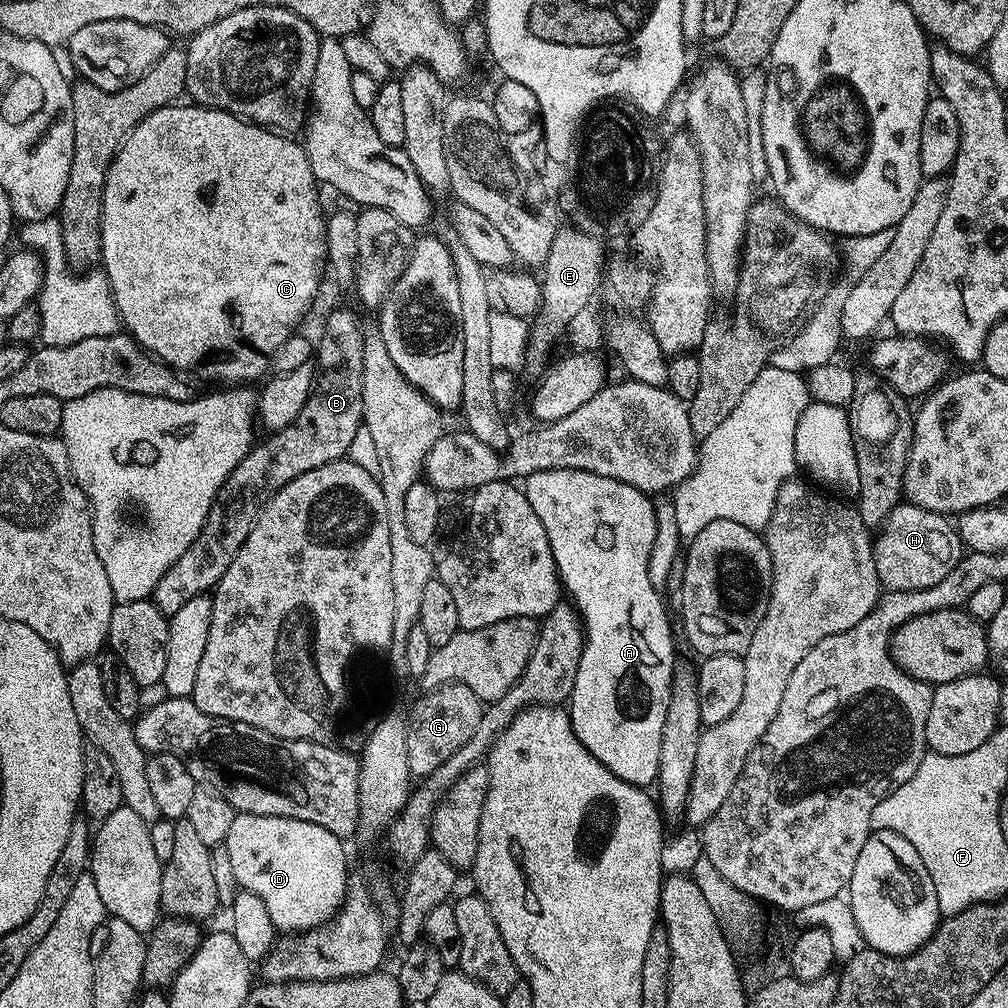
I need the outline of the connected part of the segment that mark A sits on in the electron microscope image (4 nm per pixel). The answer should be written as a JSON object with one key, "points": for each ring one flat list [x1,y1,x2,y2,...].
{"points":[[551,468,545,472,535,472,526,477,522,484,522,491,527,496,534,514,542,522,546,530,546,538,550,542,550,550,556,563,556,571,560,577,560,583,565,589,572,588,572,600,580,611,579,619,582,621,582,632,588,637,583,637,580,649,580,661,574,678,574,686,570,697,570,715,572,718,572,729,576,739,582,742,582,746,594,758,614,773,618,778,637,786,648,786,657,779,659,770,659,748,662,746,663,723,666,722,668,704,671,702,672,670,673,664,677,662,678,656,674,651,672,639,672,620,664,609,664,600,656,593,652,585,653,573,648,571,648,562,653,555,652,546,656,537,656,510,649,493,640,492,634,486,626,482,618,482,614,478,606,478,602,474,583,472,573,468]]}

